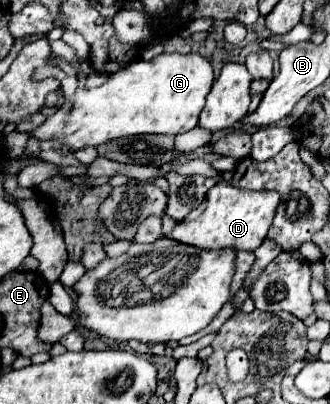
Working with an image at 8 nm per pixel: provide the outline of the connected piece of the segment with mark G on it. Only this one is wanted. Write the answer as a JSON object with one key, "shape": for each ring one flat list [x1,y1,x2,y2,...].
{"shape":[[161,53,151,61,133,61,111,75,101,87,85,89,79,85,65,127,53,137,53,141,61,145,61,153,75,153,83,147,99,147,129,135,187,133,197,125,211,87,213,69,209,61,197,53]]}

